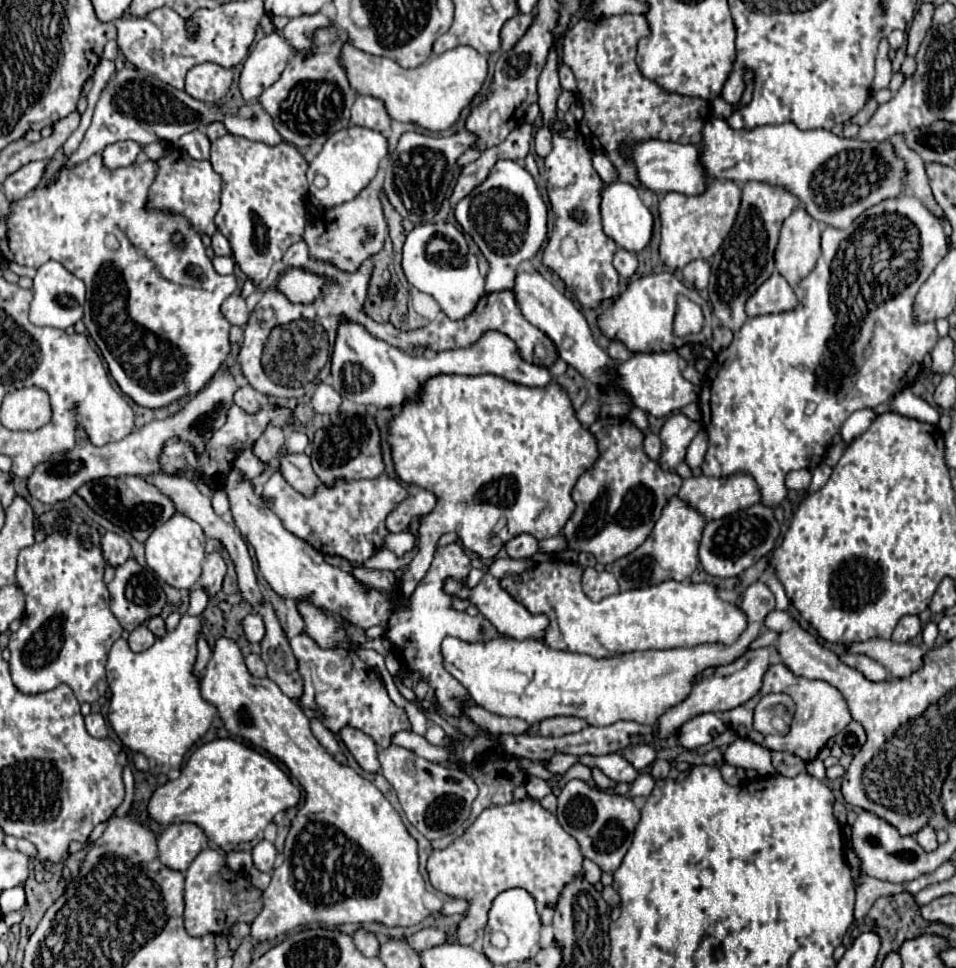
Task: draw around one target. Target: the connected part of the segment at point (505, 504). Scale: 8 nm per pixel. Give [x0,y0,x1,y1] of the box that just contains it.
[389,375,599,607]

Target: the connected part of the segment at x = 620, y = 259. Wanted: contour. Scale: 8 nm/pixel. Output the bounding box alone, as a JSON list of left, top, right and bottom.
[613,249,639,279]

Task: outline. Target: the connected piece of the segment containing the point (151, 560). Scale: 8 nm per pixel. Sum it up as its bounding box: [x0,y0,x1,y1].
[145,513,205,589]

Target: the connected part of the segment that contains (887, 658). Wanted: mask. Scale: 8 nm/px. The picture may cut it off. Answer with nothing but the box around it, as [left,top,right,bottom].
[849,639,927,679]

